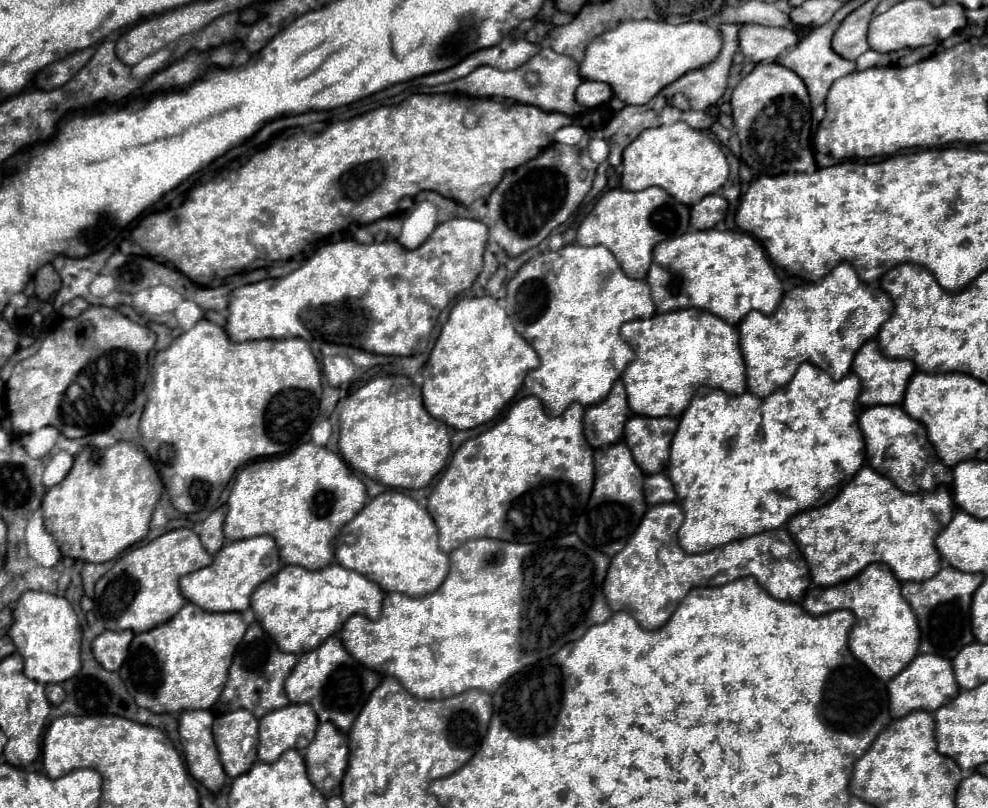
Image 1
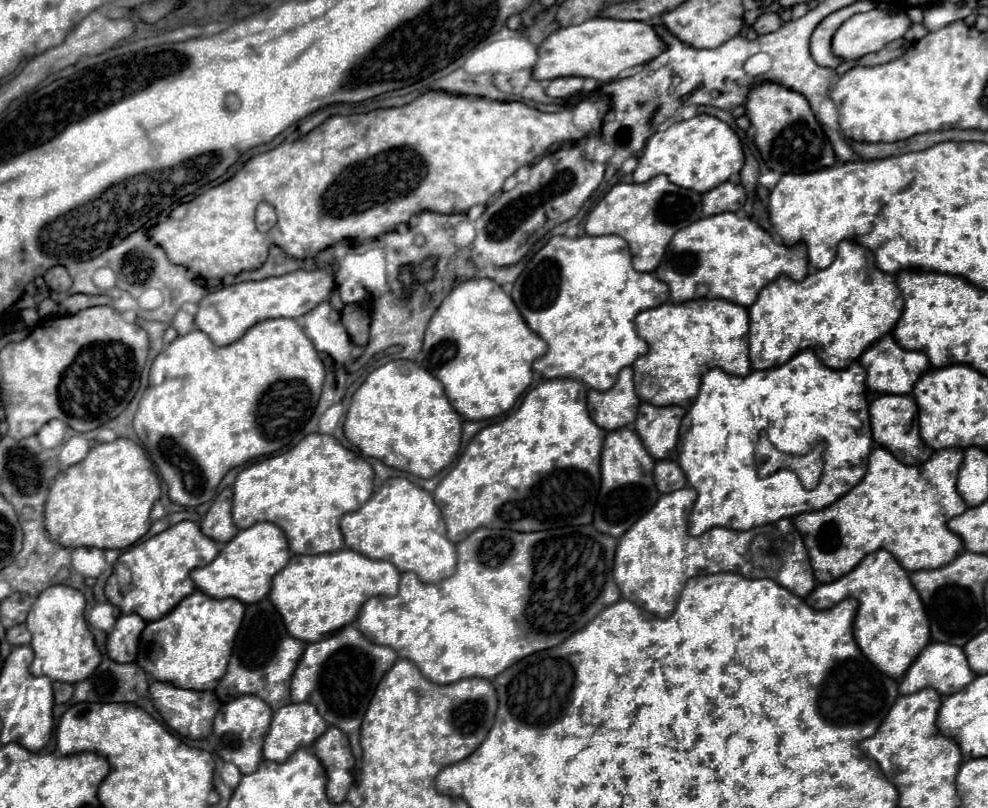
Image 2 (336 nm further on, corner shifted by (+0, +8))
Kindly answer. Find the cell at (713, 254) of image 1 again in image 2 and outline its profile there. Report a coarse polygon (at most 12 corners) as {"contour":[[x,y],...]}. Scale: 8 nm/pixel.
{"contour":[[723,212],[679,230],[655,276],[675,304],[749,308],[781,274],[803,280],[803,242],[777,244]]}

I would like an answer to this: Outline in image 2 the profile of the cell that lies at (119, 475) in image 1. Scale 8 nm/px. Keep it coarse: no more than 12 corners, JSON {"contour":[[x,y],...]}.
{"contour":[[117,438],[51,484],[45,526],[65,548],[129,548],[159,476]]}

